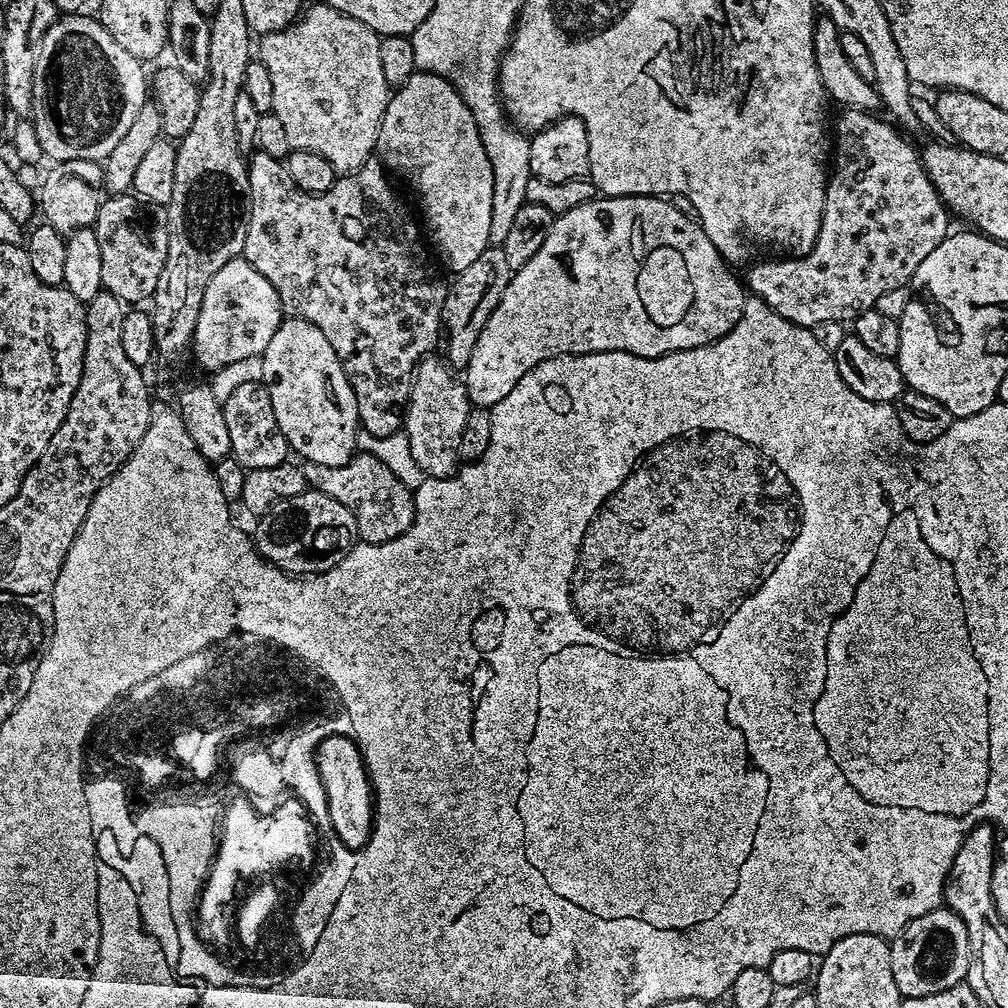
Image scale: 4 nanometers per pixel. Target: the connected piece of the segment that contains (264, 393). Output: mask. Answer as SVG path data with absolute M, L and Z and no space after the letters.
M261 381L245 382L223 403L226 427L230 433L231 456L245 470L262 470L266 466L278 466L289 459L290 449L278 422L274 418L274 406L270 402L270 390Z

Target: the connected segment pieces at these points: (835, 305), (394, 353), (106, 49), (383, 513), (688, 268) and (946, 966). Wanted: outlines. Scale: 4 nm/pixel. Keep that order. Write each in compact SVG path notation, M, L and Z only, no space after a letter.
M844 108L841 113L841 116L837 120L835 117L834 120L834 167L831 169L828 178L828 189L824 199L824 213L820 223L820 233L814 242L814 246L804 256L795 257L794 264L796 264L796 268L767 268L764 264L753 263L747 269L747 271L749 270L748 280L746 276L747 291L755 299L766 302L766 306L770 306L770 310L777 312L782 318L786 318L803 328L813 330L819 329L819 324L832 324L835 320L851 322L856 319L858 314L876 307L878 298L882 298L882 294L886 294L889 290L898 290L911 285L912 276L918 270L918 266L922 266L922 262L931 254L934 246L938 246L938 242L942 242L950 232L950 227L948 228L950 213L944 207L943 200L936 193L935 186L932 185L930 178L926 174L924 163L920 161L918 148L904 141L906 139L905 133L895 123L889 122L883 115L876 112L863 112L853 108Z
M253 151L247 161L247 165L252 209L248 215L248 229L246 230L246 242L244 243L242 259L250 266L254 266L254 270L258 270L258 274L262 274L262 278L266 278L266 282L270 282L270 286L274 286L285 317L310 322L314 326L318 326L318 330L322 330L322 334L326 334L326 342L330 342L330 346L334 346L334 354L338 354L338 362L342 362L342 370L354 390L354 398L358 402L360 428L374 436L388 436L401 431L402 416L400 411L408 403L416 368L421 360L431 357L435 353L432 351L435 350L436 343L438 345L441 343L442 325L440 315L442 314L443 300L447 296L449 287L446 280L443 280L436 273L437 265L426 247L426 240L422 235L422 228L417 217L414 212L414 217L412 217L411 210L404 205L403 198L396 193L395 186L388 181L390 179L389 173L379 159L376 158L362 165L357 172L337 175L334 186L330 186L330 190L325 192L302 190L296 185L294 178L290 178L287 163L278 158L270 158L270 154L265 152Z
M64 14L52 23L50 30L46 30L46 34L42 38L34 66L34 94L32 95L30 121L38 134L45 157L52 162L62 160L99 160L103 162L107 160L110 150L114 150L114 146L118 146L118 141L126 135L126 129L134 123L138 110L142 110L142 106L150 96L150 80L146 74L144 77L145 65L134 54L130 54L130 50L122 50L122 46L118 46L118 42L114 42L114 38L110 38L110 34L100 25L99 19L92 17L91 20L90 17L84 15Z
M369 452L353 455L352 459L342 466L305 463L303 469L304 477L308 479L309 489L334 498L334 502L342 502L342 506L346 506L346 510L350 510L354 514L359 539L365 544L381 544L387 540L398 538L414 522L414 514L416 513L414 492L390 472L390 467L386 466L385 462L380 462Z
M604 196L586 202L582 206L574 206L574 210L559 213L552 221L552 232L542 242L542 247L526 266L515 269L509 285L502 294L497 308L489 316L478 334L478 342L470 356L469 364L462 372L462 383L471 403L477 408L492 409L495 404L502 402L514 386L518 386L518 378L526 374L534 366L546 362L555 356L581 356L591 352L629 352L642 358L658 358L671 352L681 352L691 348L700 348L704 344L712 344L723 338L730 329L742 318L746 288L735 276L733 269L725 260L722 253L716 249L714 242L705 234L704 229L687 211L675 208L673 201L659 196Z
M947 906L932 907L922 918L914 918L891 941L890 970L894 970L894 982L904 998L922 998L926 994L938 994L958 986L968 979L970 970L970 934L966 932L966 922L958 918Z

